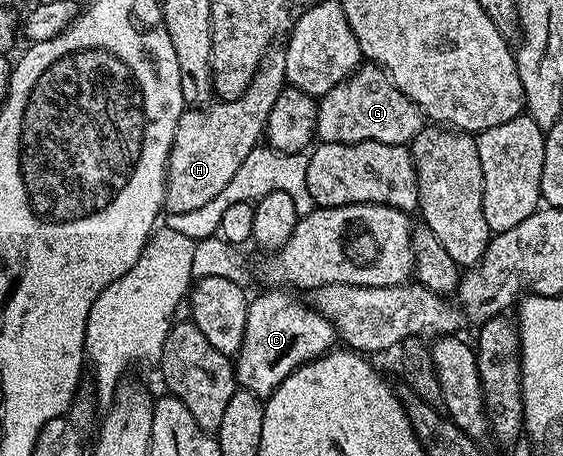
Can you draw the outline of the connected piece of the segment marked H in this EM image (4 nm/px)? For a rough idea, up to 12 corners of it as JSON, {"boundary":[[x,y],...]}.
{"boundary":[[285,50],[263,55],[239,99],[186,108],[164,208],[215,199],[258,148],[286,88]]}

